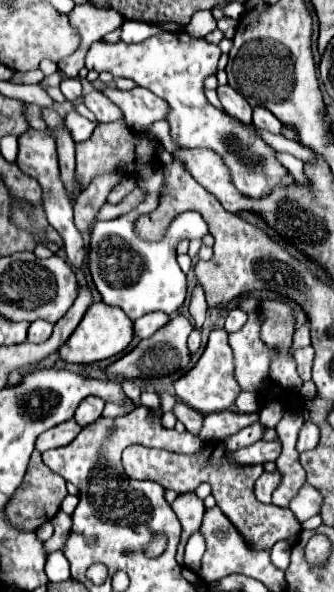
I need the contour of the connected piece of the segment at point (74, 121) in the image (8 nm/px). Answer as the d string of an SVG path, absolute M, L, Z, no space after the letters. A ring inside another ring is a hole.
M74 110L66 116L66 128L70 130L70 134L72 134L72 138L74 138L76 142L88 140L88 138L92 136L92 132L94 132L96 126L98 126L96 122L90 122L90 120L82 118L82 116L76 114Z

